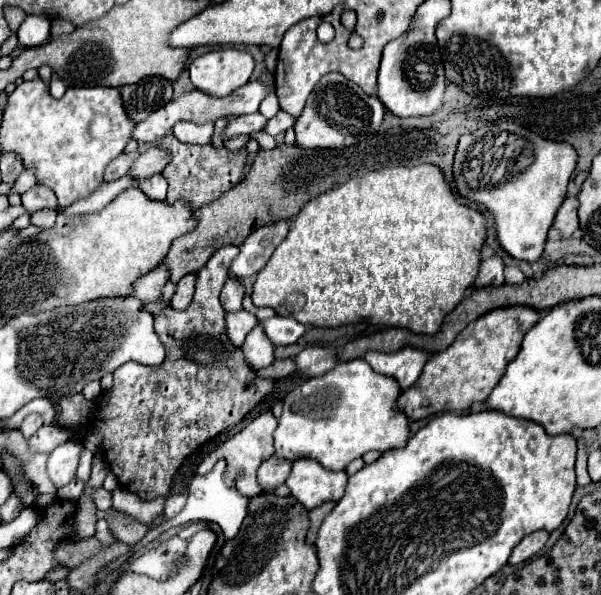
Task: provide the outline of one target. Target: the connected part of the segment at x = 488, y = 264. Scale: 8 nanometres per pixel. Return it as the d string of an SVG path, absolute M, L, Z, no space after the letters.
M498 255L480 263L474 287L486 287L486 285L504 285L504 263Z

